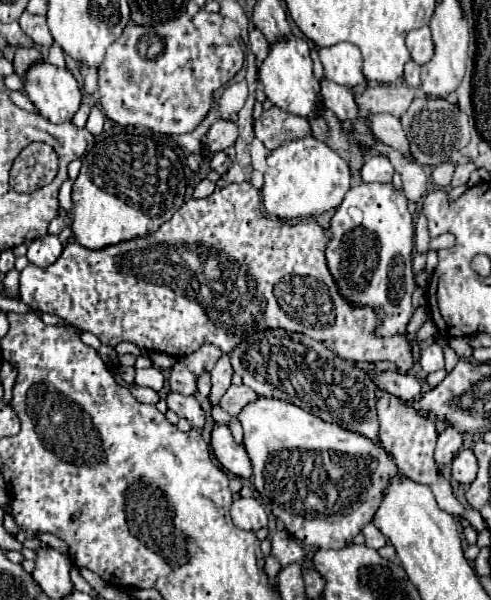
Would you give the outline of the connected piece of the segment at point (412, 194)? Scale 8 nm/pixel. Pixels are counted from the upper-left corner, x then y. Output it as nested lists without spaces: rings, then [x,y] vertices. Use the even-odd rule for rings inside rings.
[[[377,141],[373,145],[375,151],[383,153],[389,157],[389,161],[393,163],[395,171],[401,175],[403,181],[403,193],[409,201],[420,201],[420,199],[427,193],[427,176],[425,171],[421,169],[419,163],[411,163],[407,161],[399,151],[385,147],[381,141]]]

